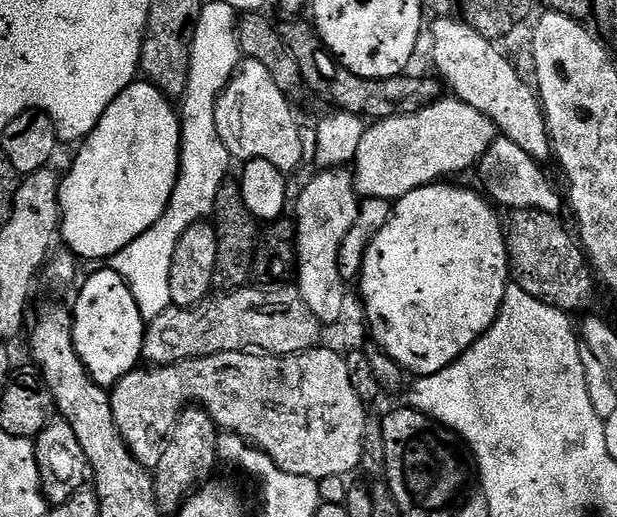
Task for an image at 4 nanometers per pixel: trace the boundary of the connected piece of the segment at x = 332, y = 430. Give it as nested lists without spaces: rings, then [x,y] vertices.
[[[325,346],[311,348],[309,352],[301,352],[298,356],[269,356],[254,352],[223,352],[213,356],[203,356],[193,360],[183,360],[177,364],[162,364],[159,366],[138,366],[126,378],[122,378],[111,389],[112,409],[118,430],[126,442],[126,446],[132,451],[132,456],[143,468],[155,470],[158,462],[162,458],[164,441],[168,439],[170,430],[178,418],[178,414],[183,408],[189,407],[190,402],[198,402],[199,407],[205,408],[210,414],[210,418],[216,424],[217,429],[230,432],[233,436],[240,436],[249,445],[255,446],[261,452],[265,452],[271,460],[278,465],[286,474],[294,474],[302,478],[310,478],[317,482],[323,480],[332,480],[335,476],[344,476],[347,472],[357,471],[360,468],[360,459],[362,458],[362,430],[366,430],[366,422],[369,417],[364,413],[366,408],[365,401],[354,394],[354,386],[350,386],[350,370],[348,361],[343,355],[339,356],[336,352],[331,352]]]

